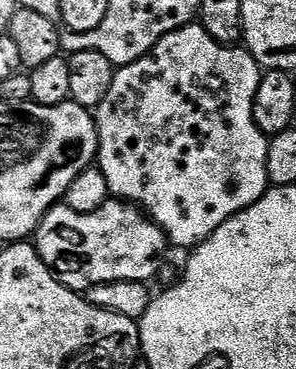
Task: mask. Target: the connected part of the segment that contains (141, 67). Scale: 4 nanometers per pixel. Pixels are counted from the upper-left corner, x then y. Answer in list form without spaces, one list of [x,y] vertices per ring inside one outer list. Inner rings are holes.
[[[192,21],[187,26],[161,37],[157,45],[147,55],[137,61],[118,68],[113,77],[113,85],[109,85],[109,93],[99,102],[94,112],[95,124],[99,130],[99,153],[97,166],[105,173],[105,181],[109,185],[111,195],[120,201],[138,205],[155,224],[166,233],[168,240],[179,247],[194,249],[206,241],[213,232],[238,211],[253,205],[269,190],[267,178],[267,144],[268,136],[257,125],[253,117],[253,101],[257,97],[261,68],[259,62],[251,56],[250,51],[239,45],[219,43],[206,32],[199,21]]]

